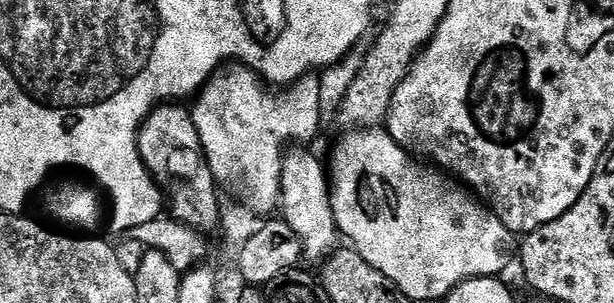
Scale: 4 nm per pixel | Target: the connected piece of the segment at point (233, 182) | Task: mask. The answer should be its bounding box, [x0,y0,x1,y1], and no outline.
[192,63,321,215]

